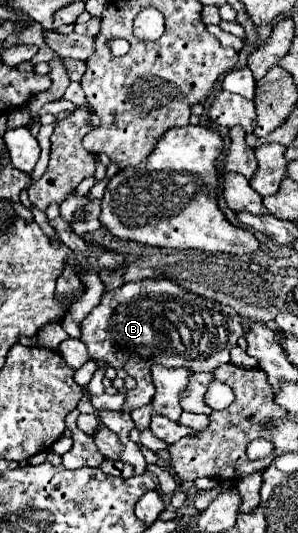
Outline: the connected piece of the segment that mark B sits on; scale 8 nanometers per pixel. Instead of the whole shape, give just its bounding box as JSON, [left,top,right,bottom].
[82,277,244,475]

